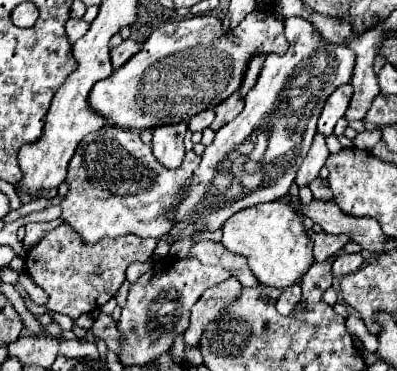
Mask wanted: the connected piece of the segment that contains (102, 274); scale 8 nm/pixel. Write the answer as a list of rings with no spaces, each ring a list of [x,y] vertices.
[[[61,224],[51,230],[39,244],[25,254],[25,272],[49,296],[47,310],[61,312],[77,320],[81,314],[91,314],[111,300],[125,282],[125,270],[133,262],[147,262],[155,250],[155,238],[141,238],[135,234],[119,238],[103,238],[93,246],[85,246],[75,230]]]

